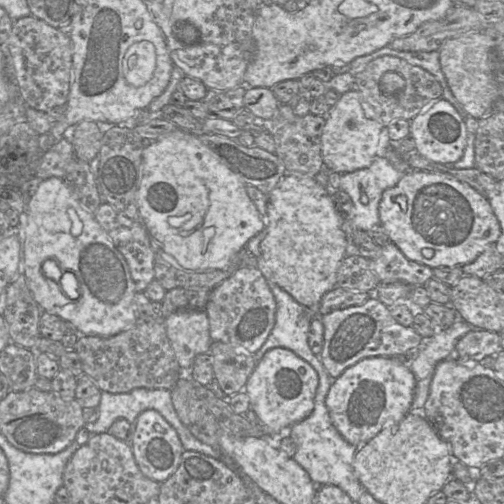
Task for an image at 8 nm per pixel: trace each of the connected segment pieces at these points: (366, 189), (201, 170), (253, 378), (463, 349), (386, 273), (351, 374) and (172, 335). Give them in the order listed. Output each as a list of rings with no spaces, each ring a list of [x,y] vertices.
[[[391,148],[383,149],[383,156],[376,156],[372,163],[363,169],[341,174],[339,179],[339,190],[346,192],[352,201],[351,212],[344,218],[342,229],[346,238],[346,257],[359,255],[359,250],[354,245],[352,234],[354,230],[368,232],[379,224],[379,202],[382,193],[394,187],[403,173],[409,171],[409,166],[403,156]]]
[[[177,129],[171,133],[163,135],[159,139],[155,140],[151,145],[144,148],[141,162],[141,180],[137,190],[137,207],[141,222],[145,226],[152,240],[159,245],[162,253],[173,256],[184,269],[193,270],[195,272],[205,272],[226,268],[232,258],[240,250],[245,248],[248,241],[263,229],[261,215],[247,194],[246,184],[232,170],[221,163],[197,136],[183,129]]]
[[[285,348],[268,350],[256,363],[244,387],[250,409],[263,426],[263,435],[276,435],[282,428],[309,416],[313,410],[317,385],[317,373],[306,361]]]
[[[473,329],[458,340],[447,359],[463,364],[480,363],[486,356],[496,355],[501,349],[500,334]]]
[[[392,242],[378,250],[378,256],[370,260],[370,268],[377,276],[380,283],[403,282],[409,286],[423,286],[432,278],[432,268],[407,259],[404,254]]]
[[[397,357],[363,358],[335,379],[326,395],[325,404],[331,422],[350,444],[361,447],[385,425],[399,422],[410,410],[415,379],[410,368]]]
[[[205,310],[175,311],[164,318],[166,334],[182,371],[189,371],[196,355],[208,353],[211,339]]]

